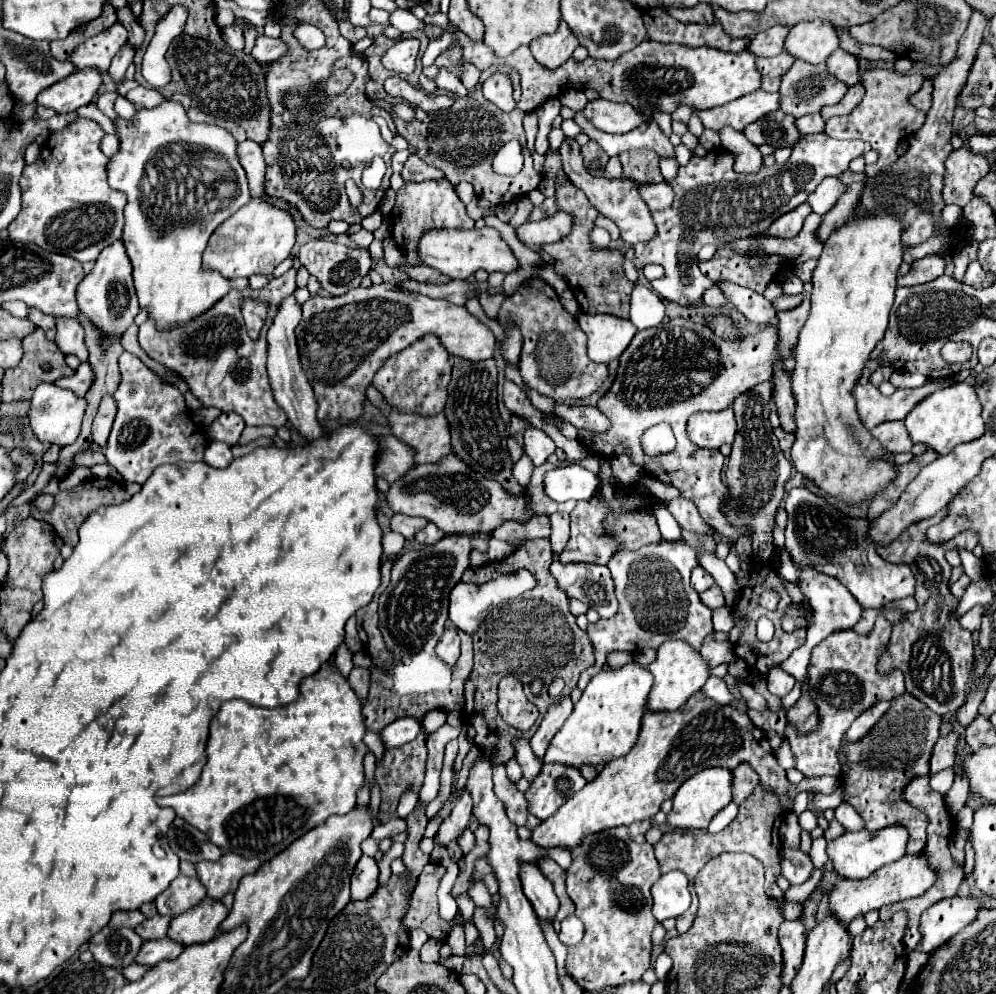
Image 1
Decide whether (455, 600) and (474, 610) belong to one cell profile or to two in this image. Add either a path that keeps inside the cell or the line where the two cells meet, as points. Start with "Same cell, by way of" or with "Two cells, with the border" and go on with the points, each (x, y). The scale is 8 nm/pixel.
Same cell, by way of (465, 602)

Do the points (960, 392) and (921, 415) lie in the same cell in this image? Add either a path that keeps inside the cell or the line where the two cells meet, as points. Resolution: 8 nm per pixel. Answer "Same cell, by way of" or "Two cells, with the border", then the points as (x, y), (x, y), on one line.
Same cell, by way of (939, 399)

